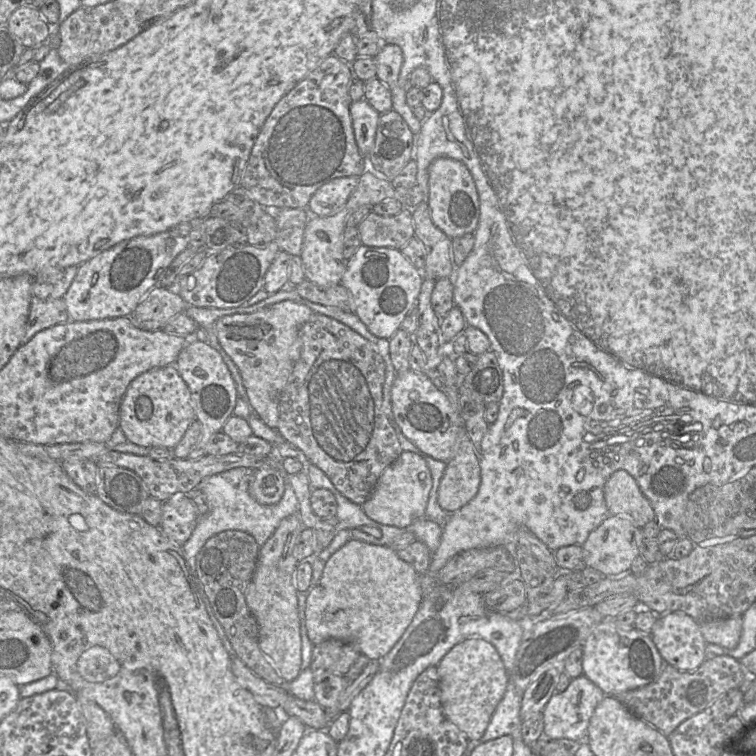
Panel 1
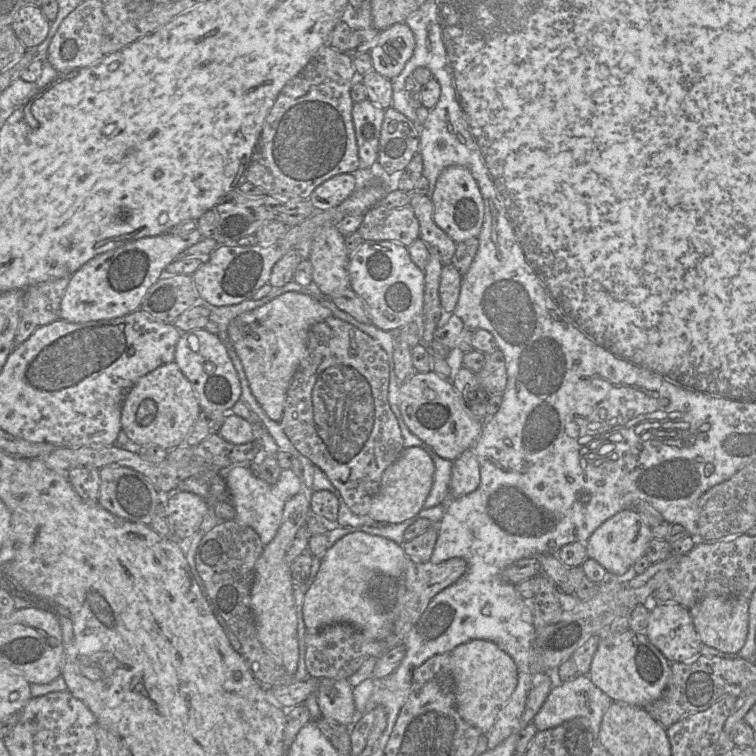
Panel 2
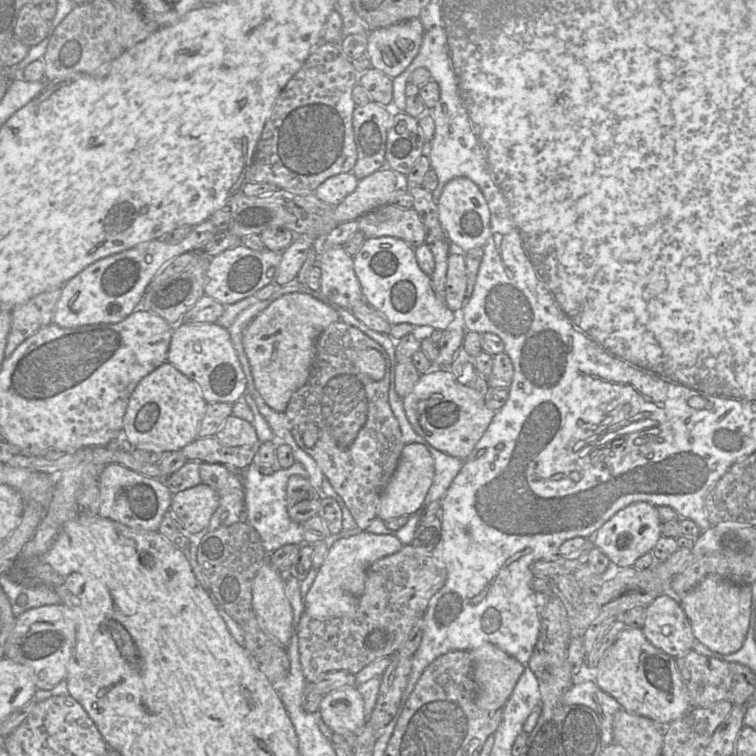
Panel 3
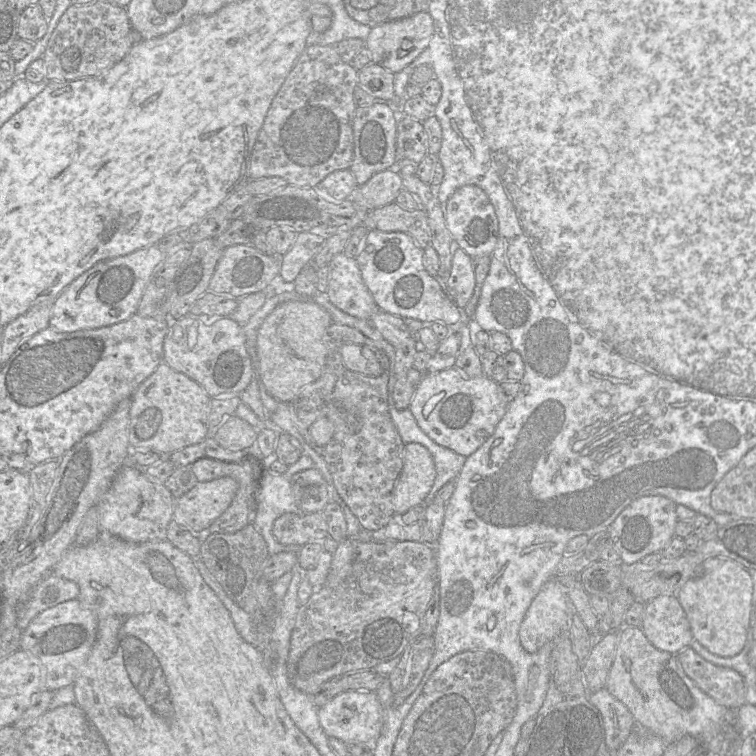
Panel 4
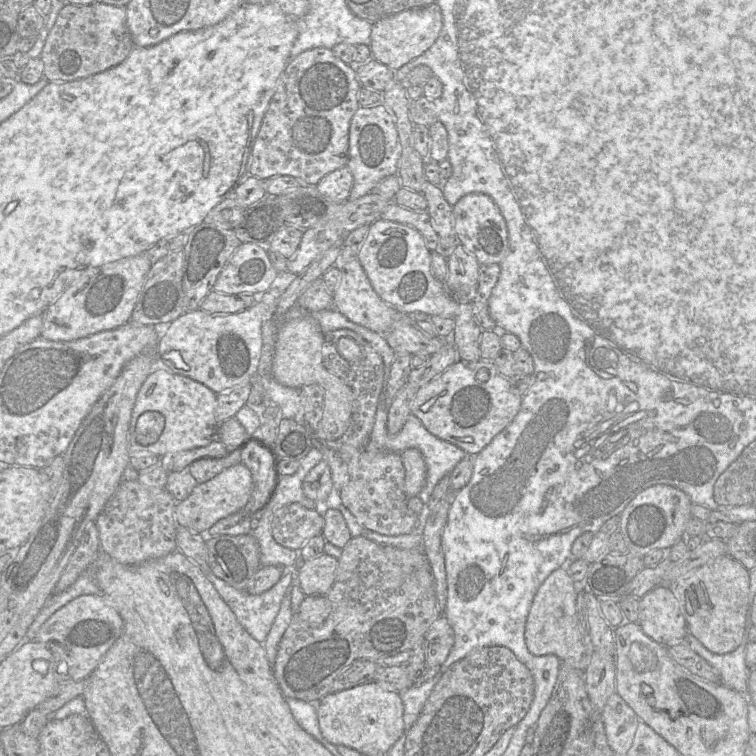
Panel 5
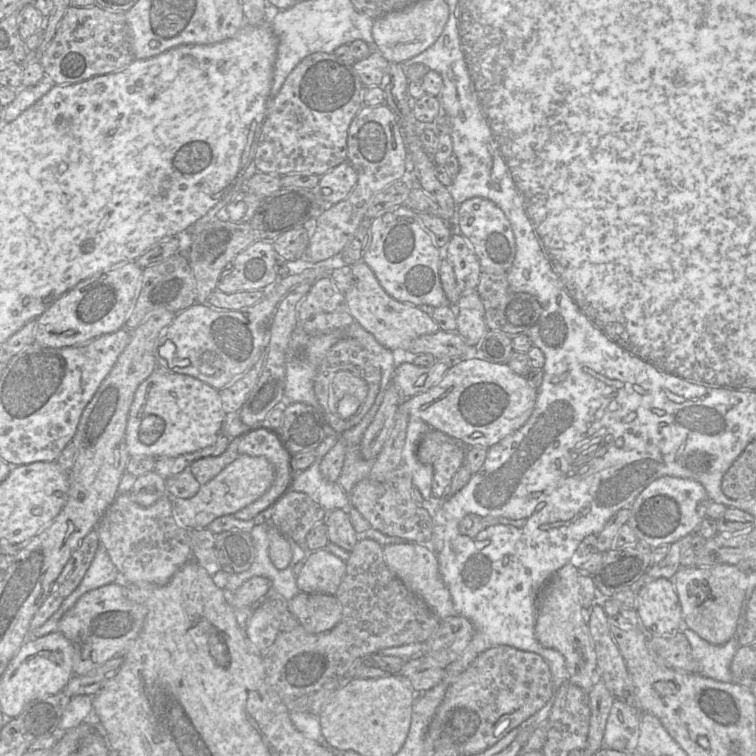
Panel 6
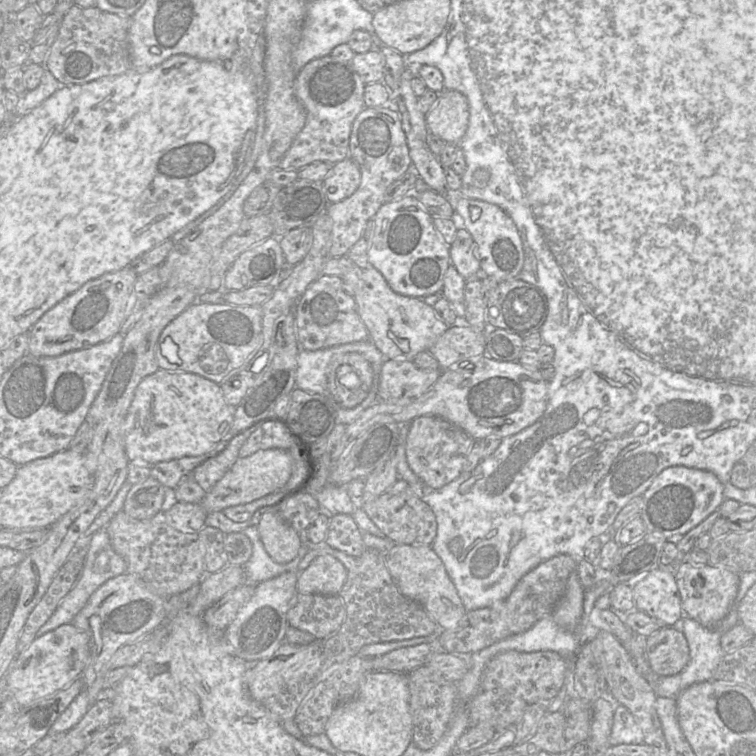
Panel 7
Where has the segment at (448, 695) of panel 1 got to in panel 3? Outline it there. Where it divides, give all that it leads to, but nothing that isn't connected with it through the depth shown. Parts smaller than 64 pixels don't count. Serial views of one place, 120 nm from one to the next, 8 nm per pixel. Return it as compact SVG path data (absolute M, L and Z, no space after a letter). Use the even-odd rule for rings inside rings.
M484 644L469 651L469 653L473 661L476 705L484 710L503 709L518 679L523 673L522 664L493 644Z

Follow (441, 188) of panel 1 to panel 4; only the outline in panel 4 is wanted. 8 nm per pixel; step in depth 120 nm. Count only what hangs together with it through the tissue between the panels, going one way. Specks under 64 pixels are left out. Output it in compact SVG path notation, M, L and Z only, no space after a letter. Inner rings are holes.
M464 185L455 190L444 206L447 228L458 247L471 258L490 256L498 242L498 219L487 194L476 185Z

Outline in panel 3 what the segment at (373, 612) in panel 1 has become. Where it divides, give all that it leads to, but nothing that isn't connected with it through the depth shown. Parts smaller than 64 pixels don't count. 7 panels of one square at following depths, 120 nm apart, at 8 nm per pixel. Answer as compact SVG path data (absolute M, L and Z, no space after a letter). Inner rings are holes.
M365 530L357 535L331 542L324 562L304 598L304 611L318 620L354 616L359 597L364 590L368 566L385 556L398 552L402 547L403 544L395 536L372 534Z

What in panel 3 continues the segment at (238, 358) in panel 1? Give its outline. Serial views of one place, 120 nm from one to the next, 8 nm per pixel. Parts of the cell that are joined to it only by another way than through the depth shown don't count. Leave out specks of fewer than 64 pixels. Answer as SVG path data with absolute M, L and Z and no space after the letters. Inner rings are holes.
M288 293L261 311L246 327L243 347L248 358L254 384L266 404L277 412L285 412L293 393L308 380L316 356L316 341L328 325L339 320L338 313L320 300L304 293Z

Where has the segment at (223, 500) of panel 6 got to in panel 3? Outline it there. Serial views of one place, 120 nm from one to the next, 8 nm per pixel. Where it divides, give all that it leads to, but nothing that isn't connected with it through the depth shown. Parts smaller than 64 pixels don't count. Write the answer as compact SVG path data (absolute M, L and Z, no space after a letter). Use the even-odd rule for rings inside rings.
M200 483L174 494L170 511L180 530L185 534L196 534L208 528L218 504L217 493L208 485Z

